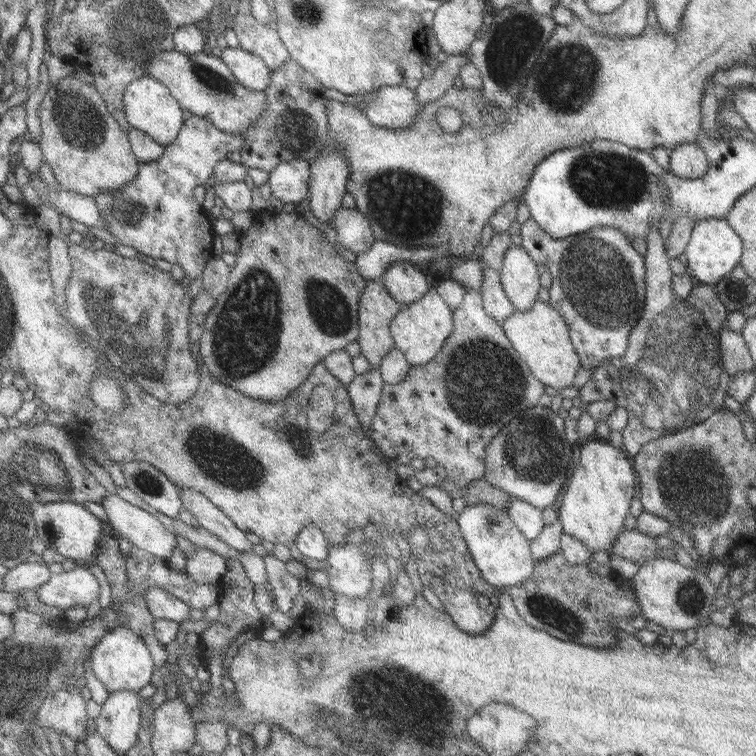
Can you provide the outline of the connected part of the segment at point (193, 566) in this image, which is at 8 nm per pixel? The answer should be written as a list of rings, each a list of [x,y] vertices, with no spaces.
[[[195,546],[195,550],[186,562],[185,572],[199,584],[219,583],[228,571],[227,562],[223,555]]]

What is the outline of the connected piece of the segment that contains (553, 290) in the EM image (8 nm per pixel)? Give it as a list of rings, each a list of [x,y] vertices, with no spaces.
[[[527,219],[520,224],[520,247],[533,262],[543,264],[551,276],[547,303],[565,322],[579,367],[591,371],[605,359],[619,359],[625,353],[631,328],[637,323],[644,307],[644,262],[635,244],[613,227],[595,227],[583,234],[554,239],[533,220]]]

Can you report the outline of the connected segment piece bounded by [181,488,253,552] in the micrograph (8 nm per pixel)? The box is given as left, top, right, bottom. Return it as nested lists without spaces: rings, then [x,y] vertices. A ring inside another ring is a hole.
[[[181,488],[183,508],[191,511],[197,517],[201,527],[221,537],[224,543],[231,545],[239,552],[251,552],[253,542],[247,538],[247,532],[241,530],[234,522],[207,496],[191,490]]]

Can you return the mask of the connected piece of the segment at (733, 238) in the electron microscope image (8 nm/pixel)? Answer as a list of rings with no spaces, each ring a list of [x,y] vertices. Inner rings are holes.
[[[704,218],[693,223],[689,240],[682,253],[687,260],[687,268],[691,270],[690,275],[700,284],[711,285],[739,263],[742,242],[724,218]]]

